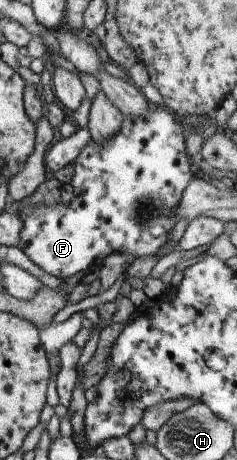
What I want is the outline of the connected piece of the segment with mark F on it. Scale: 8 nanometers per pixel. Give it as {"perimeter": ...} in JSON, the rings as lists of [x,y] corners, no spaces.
{"perimeter":[[[149,104],[141,116],[122,117],[119,132],[101,144],[89,139],[81,154],[73,160],[74,174],[69,182],[71,202],[67,206],[59,201],[49,206],[33,204],[23,208],[19,218],[24,218],[24,224],[21,224],[19,244],[16,247],[41,270],[60,279],[85,274],[99,267],[103,258],[111,252],[127,252],[135,258],[159,254],[175,223],[172,210],[175,210],[181,193],[194,177],[194,170],[187,162],[188,154],[185,153],[186,132],[182,122],[164,105]]]}

